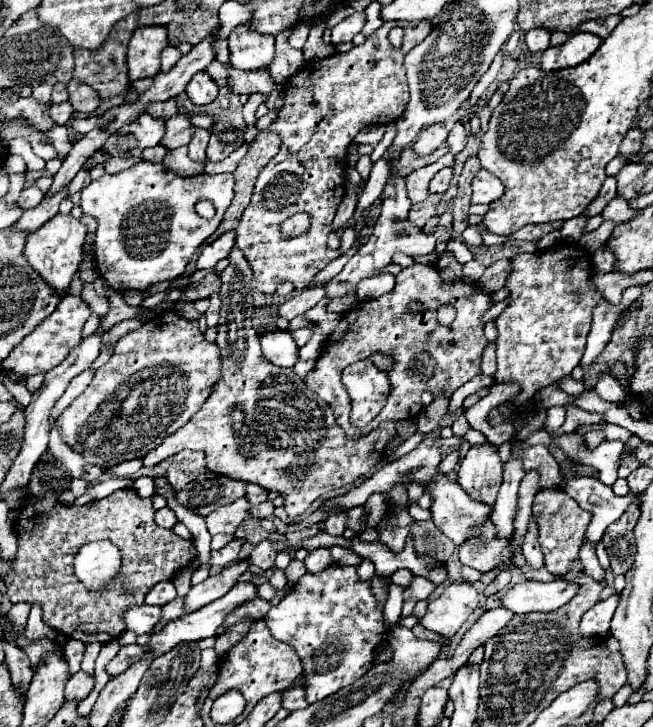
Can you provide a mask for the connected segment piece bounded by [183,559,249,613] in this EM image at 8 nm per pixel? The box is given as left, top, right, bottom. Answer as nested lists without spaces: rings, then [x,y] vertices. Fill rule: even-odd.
[[[243,559],[227,569],[223,569],[221,573],[205,579],[203,583],[195,585],[189,589],[189,593],[183,597],[183,609],[185,613],[191,613],[191,611],[197,611],[201,607],[205,607],[207,603],[219,599],[221,595],[225,595],[235,583],[237,583],[237,577],[249,567],[249,563]]]

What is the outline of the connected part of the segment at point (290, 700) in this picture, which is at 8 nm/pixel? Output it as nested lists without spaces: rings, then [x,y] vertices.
[[[295,685],[289,689],[289,693],[283,695],[283,707],[287,711],[295,711],[295,709],[305,709],[309,703],[305,703],[305,687],[303,685]]]

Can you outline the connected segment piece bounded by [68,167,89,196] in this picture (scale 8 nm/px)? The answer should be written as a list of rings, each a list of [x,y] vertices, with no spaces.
[[[83,167],[75,178],[68,185],[68,196],[79,192],[85,185],[85,179],[88,174],[88,169]]]

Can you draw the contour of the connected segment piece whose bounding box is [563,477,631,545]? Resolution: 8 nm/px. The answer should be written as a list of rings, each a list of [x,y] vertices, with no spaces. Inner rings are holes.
[[[575,477],[567,481],[563,489],[585,511],[591,513],[591,523],[587,527],[587,539],[593,545],[601,541],[605,527],[609,527],[617,517],[621,517],[631,501],[629,497],[617,497],[609,485],[601,483],[595,477]]]

